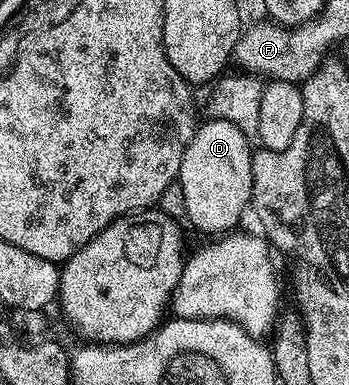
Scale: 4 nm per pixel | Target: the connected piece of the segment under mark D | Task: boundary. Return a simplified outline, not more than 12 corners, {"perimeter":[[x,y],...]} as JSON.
{"perimeter":[[205,119],[182,154],[186,220],[227,234],[252,203],[249,137]]}

